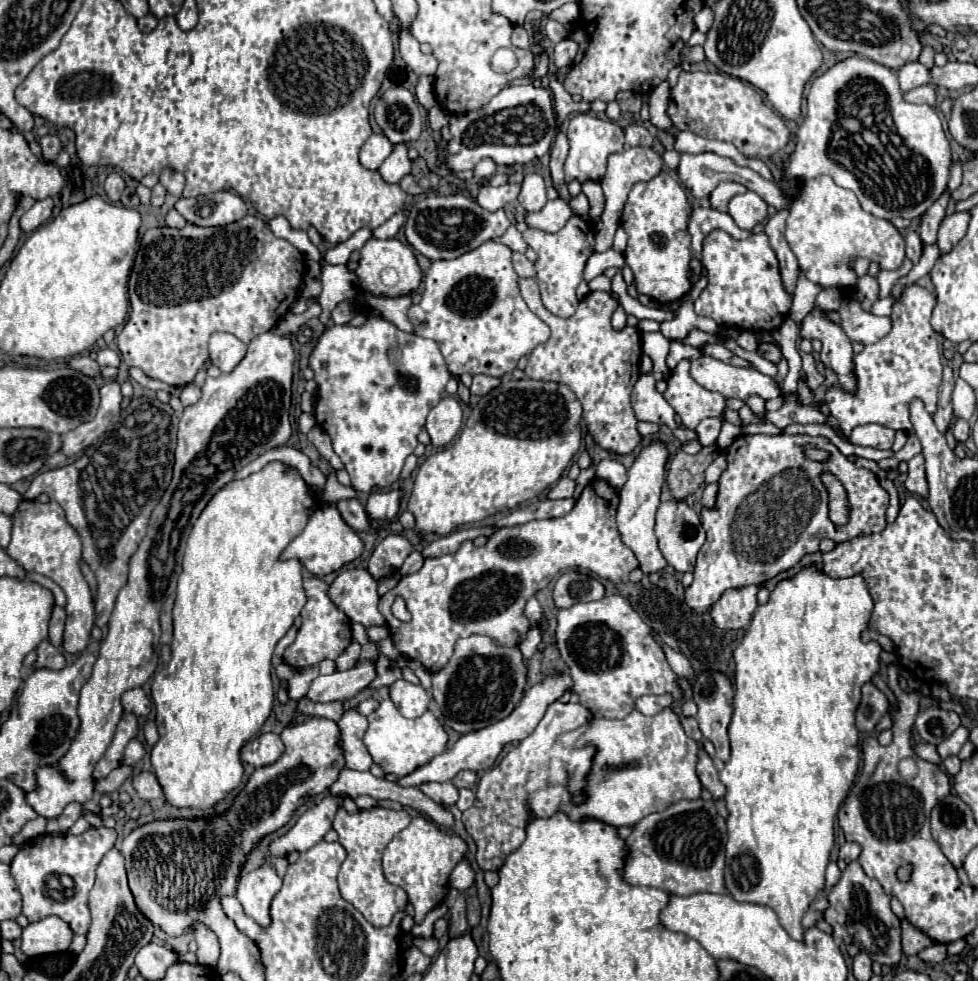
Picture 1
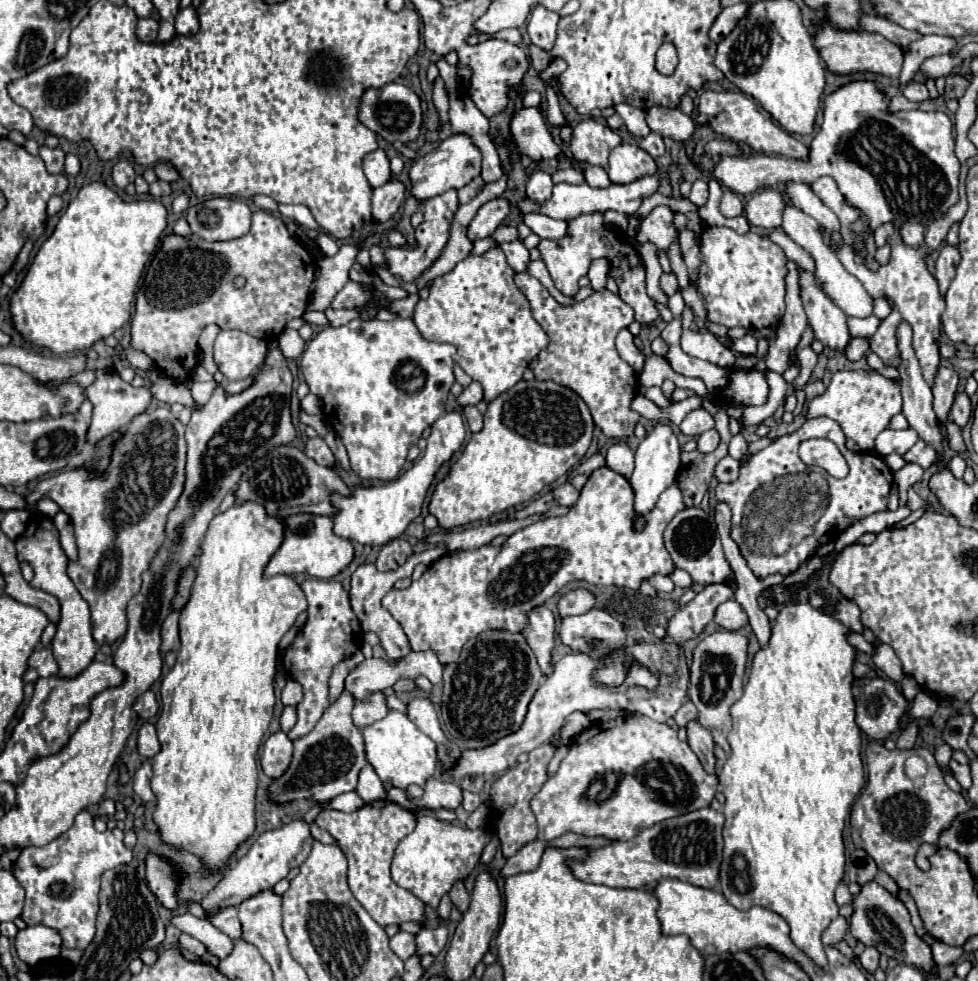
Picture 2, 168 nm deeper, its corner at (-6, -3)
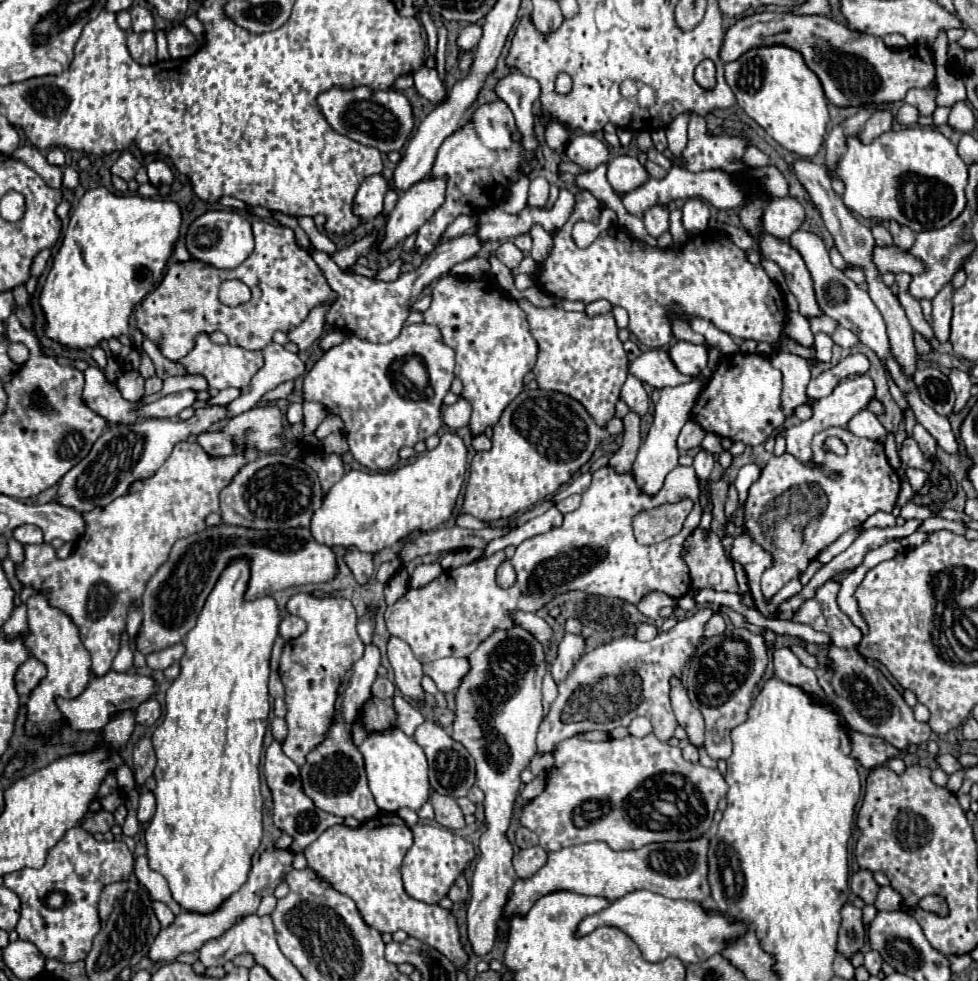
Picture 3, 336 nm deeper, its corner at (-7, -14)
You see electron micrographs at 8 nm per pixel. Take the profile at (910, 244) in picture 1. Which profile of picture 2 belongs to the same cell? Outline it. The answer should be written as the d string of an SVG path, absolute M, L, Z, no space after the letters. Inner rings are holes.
M916 223L900 225L900 237L910 247L918 247L922 243L922 233L924 233L922 225L916 225Z

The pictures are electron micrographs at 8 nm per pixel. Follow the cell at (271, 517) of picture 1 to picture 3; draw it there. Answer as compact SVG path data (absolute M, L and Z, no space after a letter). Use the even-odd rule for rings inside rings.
M241 556L241 558L233 558L227 568L221 572L215 588L211 590L211 594L205 600L205 606L201 610L201 614L197 616L195 626L187 632L183 644L185 644L185 654L181 658L181 674L173 680L171 688L167 690L165 696L165 718L163 724L157 726L157 730L153 732L153 748L157 754L157 766L155 766L155 780L157 786L153 790L155 800L157 800L157 812L149 824L149 828L145 830L145 842L147 842L147 858L149 858L149 866L153 870L157 870L159 874L165 876L165 880L169 882L171 894L173 898L181 904L181 908L185 910L193 910L193 912L213 912L217 910L217 906L229 898L233 892L237 892L243 882L247 880L249 868L251 868L251 856L255 854L255 850L259 848L261 836L263 836L263 826L261 826L261 810L263 810L263 798L259 792L259 760L261 760L261 748L263 748L263 736L265 736L265 728L267 728L267 716L269 716L269 694L267 694L267 682L269 682L269 658L271 658L271 648L275 638L279 636L279 624L283 620L283 612L279 610L277 602L273 596L265 596L259 600L245 600L245 590L251 578L251 568L249 568L249 558Z

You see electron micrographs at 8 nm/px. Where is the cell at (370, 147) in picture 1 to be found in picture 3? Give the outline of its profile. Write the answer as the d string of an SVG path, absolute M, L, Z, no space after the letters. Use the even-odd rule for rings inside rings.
M373 174L373 176L365 178L365 182L361 184L361 188L357 192L355 204L353 204L363 222L373 220L377 214L381 214L387 188L389 188L389 182L385 180L383 174Z

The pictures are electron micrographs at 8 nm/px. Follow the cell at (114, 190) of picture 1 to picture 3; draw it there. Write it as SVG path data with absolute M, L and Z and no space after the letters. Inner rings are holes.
M125 152L125 154L121 154L121 156L119 156L119 160L113 164L111 172L113 172L115 176L123 178L125 182L129 182L129 180L133 180L133 178L135 178L135 174L137 174L139 166L141 166L141 164L139 164L139 162L129 154L129 152Z

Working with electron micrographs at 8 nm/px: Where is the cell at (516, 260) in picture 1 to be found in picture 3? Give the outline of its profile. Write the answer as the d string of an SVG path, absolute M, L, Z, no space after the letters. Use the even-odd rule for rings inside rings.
M503 242L499 248L497 248L497 258L507 266L507 268L517 268L523 260L523 252L513 244L513 242Z

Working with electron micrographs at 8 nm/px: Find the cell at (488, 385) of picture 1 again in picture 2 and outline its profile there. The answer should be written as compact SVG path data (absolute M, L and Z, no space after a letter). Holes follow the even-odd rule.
M472 381L468 387L464 387L462 389L462 393L456 397L456 405L458 407L468 407L468 405L478 405L480 401L482 401L482 387L480 387L480 383L476 383L476 381Z

